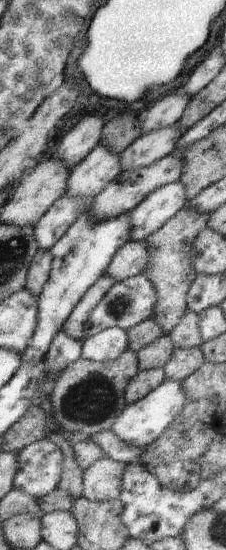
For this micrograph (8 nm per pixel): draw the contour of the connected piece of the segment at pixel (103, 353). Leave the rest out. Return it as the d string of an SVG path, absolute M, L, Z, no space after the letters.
M118 327L103 329L82 342L81 358L96 362L113 361L129 348L127 332Z

